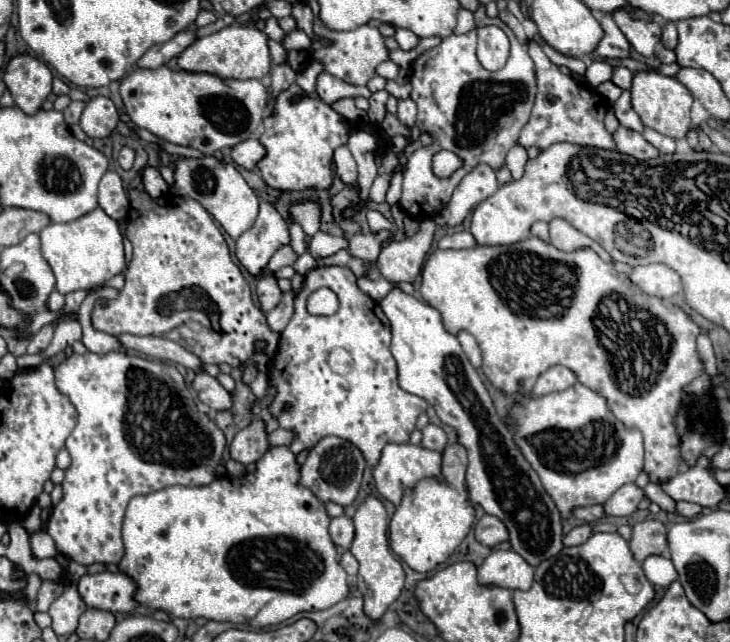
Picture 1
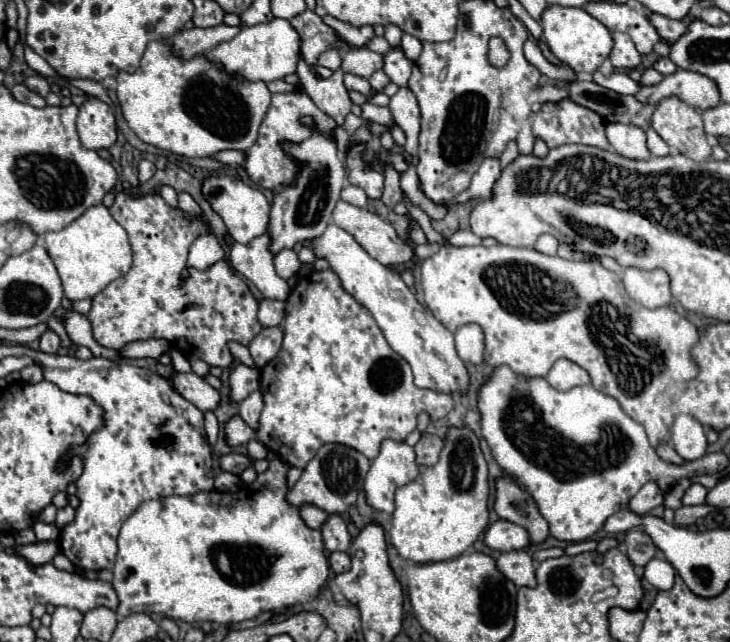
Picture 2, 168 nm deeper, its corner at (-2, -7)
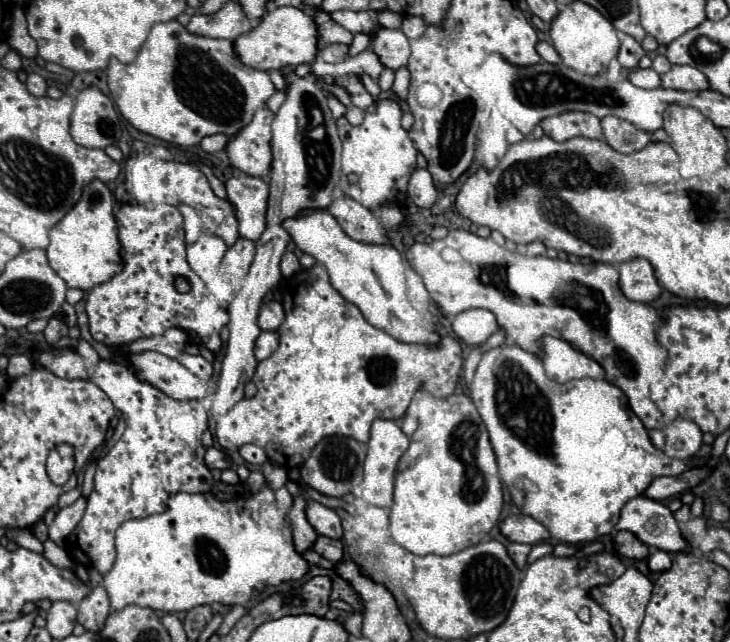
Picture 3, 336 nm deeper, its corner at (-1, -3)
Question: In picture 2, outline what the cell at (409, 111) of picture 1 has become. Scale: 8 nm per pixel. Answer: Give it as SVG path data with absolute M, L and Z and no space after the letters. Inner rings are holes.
M403 86L399 88L399 92L395 96L391 96L389 102L389 110L395 118L395 124L399 128L403 128L403 132L407 134L407 144L405 144L405 152L411 154L411 162L413 166L417 166L419 158L417 158L417 134L419 134L419 110L417 110L417 100L413 96L413 92Z

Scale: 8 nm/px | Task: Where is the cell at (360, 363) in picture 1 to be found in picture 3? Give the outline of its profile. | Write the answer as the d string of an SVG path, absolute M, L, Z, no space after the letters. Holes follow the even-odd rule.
M316 261L312 268L302 270L298 279L298 288L282 298L286 318L278 328L280 346L256 368L256 396L240 400L228 414L218 418L216 438L222 448L234 450L242 444L256 444L264 448L270 462L276 462L282 468L298 468L306 462L312 448L326 436L348 436L358 442L368 442L368 430L376 418L402 420L418 390L430 392L440 400L456 392L462 370L462 350L456 338L444 336L436 350L396 342L386 332L368 324L360 310L336 292L322 264Z

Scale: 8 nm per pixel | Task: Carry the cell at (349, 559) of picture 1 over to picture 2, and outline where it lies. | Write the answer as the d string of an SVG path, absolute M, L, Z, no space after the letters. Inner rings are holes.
M331 552L329 554L329 566L335 574L349 570L349 562L351 562L351 558L347 552Z

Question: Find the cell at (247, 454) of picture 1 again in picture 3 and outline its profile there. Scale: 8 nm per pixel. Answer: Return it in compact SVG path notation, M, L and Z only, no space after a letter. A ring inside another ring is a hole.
M214 446L206 450L206 458L204 458L204 460L206 460L206 466L208 466L208 468L220 468L220 470L230 468L226 454L224 454L222 450L214 448Z

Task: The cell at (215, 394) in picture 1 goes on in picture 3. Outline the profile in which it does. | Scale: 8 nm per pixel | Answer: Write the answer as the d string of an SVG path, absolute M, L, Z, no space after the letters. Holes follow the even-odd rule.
M142 352L130 356L136 376L176 400L202 400L208 396L209 382L198 380L178 360L160 352Z

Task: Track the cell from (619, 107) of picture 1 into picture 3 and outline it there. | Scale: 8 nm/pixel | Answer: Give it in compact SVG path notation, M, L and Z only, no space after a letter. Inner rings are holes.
M672 66L670 72L662 74L662 88L672 88L672 90L684 90L684 92L700 92L708 90L708 78L692 66Z

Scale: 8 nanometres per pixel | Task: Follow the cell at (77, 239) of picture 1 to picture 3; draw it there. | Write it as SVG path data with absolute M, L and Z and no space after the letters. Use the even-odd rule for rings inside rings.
M94 180L84 188L80 202L50 230L50 244L46 248L50 268L70 288L88 292L94 286L112 280L124 268L118 226L112 208L114 200L108 186L102 184L100 180Z

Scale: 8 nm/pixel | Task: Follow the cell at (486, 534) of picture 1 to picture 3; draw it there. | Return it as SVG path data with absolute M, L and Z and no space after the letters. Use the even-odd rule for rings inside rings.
M518 514L518 516L508 516L500 524L500 532L510 540L510 542L522 542L522 544L536 544L536 542L546 542L550 538L550 532L536 522L530 516Z

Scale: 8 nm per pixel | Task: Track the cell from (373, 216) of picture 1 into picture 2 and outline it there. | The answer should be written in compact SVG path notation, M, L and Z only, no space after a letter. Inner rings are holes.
M347 184L347 186L341 190L341 198L343 198L345 202L353 204L353 206L369 208L369 198L367 198L367 194L365 194L361 188L357 188L357 186Z

